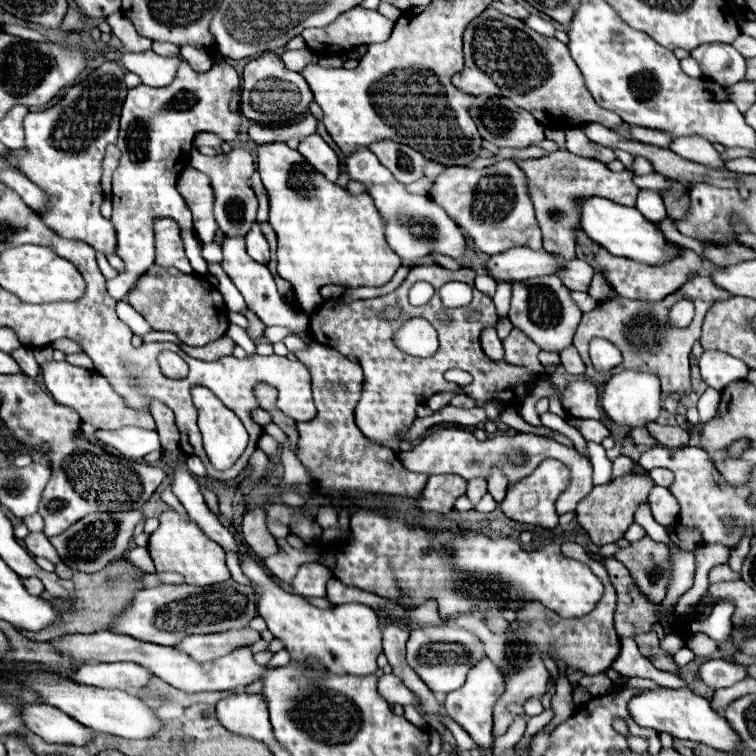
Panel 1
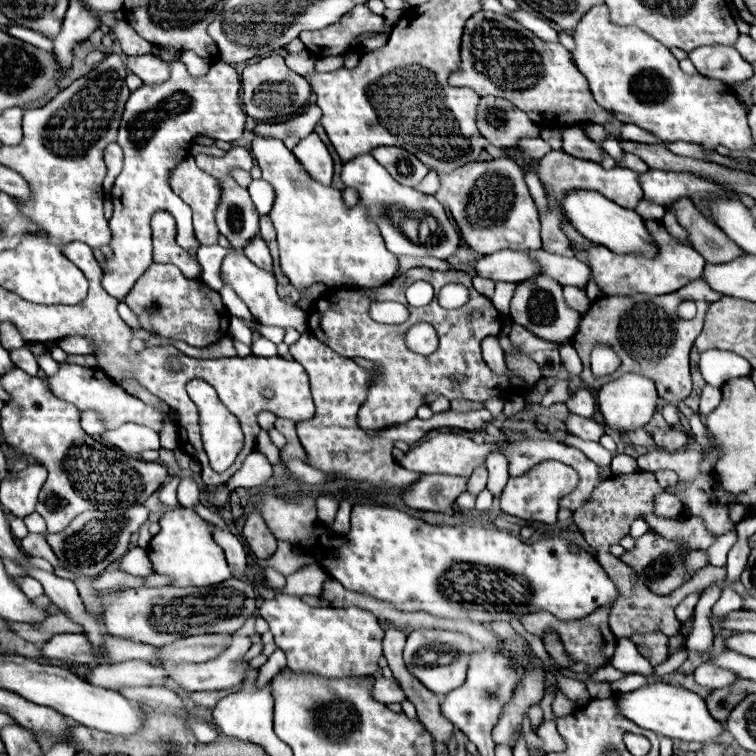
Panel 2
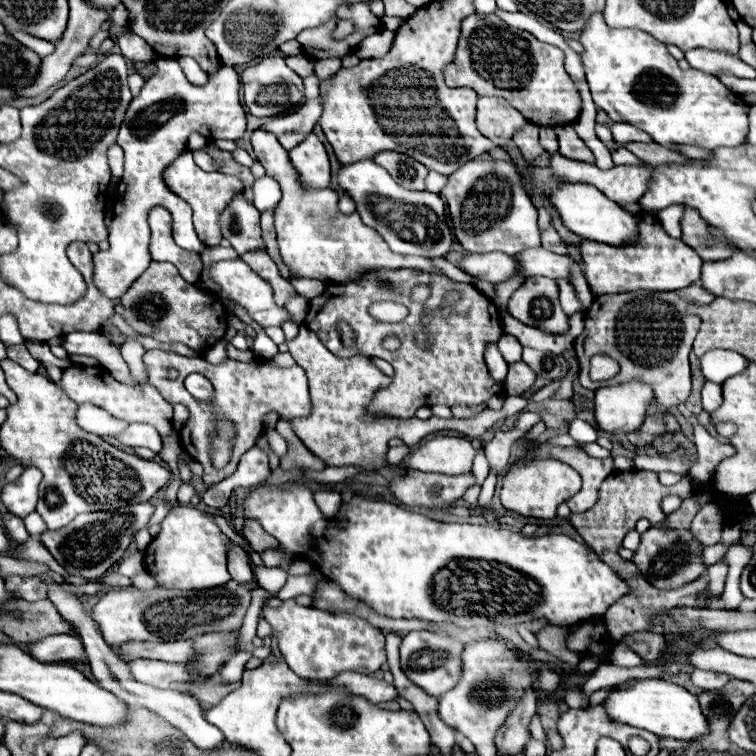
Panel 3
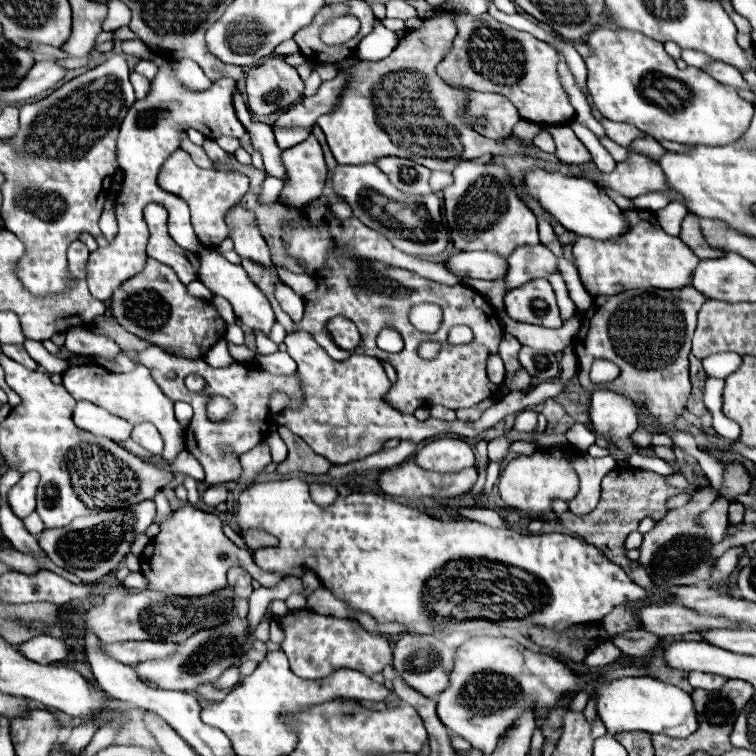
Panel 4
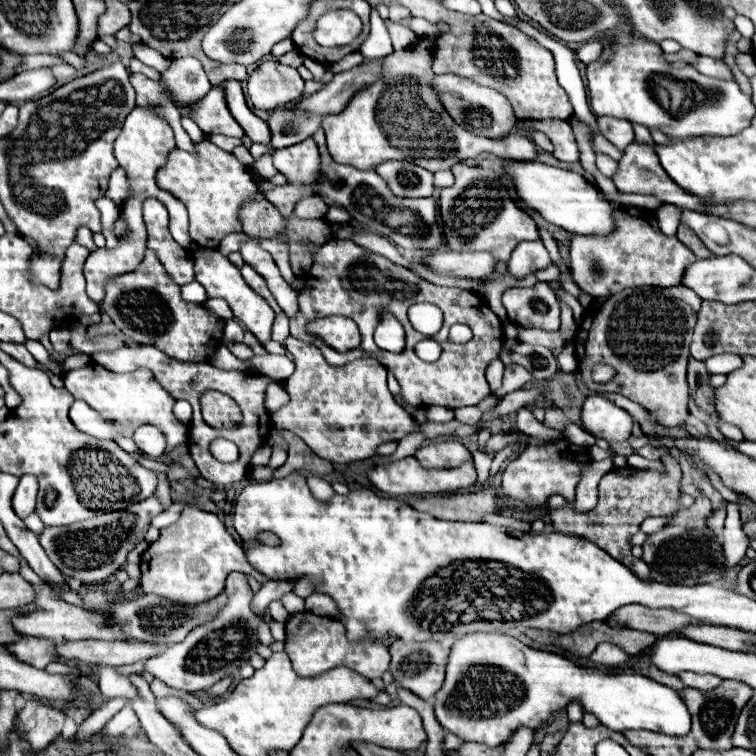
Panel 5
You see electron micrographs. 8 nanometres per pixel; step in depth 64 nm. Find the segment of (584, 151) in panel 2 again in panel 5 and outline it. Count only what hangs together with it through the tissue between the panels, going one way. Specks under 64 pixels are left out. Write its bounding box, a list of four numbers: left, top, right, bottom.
[530,120,580,162]

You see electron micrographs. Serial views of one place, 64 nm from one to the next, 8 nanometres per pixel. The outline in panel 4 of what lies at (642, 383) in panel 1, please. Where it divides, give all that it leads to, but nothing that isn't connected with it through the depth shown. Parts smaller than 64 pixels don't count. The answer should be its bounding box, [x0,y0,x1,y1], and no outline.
[590,390,640,438]

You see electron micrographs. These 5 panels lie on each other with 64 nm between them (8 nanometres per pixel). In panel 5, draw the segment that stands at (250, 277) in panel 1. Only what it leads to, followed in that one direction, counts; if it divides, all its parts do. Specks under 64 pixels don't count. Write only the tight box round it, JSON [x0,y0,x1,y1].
[194,248,274,342]

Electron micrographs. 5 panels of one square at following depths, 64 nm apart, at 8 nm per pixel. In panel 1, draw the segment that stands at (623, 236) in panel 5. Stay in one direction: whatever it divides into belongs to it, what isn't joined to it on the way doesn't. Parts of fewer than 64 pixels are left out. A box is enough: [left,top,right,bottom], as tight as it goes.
[596,250,702,302]

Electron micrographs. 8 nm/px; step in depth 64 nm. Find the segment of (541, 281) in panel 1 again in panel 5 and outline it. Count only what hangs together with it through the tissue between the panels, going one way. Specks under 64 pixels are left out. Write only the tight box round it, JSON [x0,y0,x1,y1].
[502,282,560,330]

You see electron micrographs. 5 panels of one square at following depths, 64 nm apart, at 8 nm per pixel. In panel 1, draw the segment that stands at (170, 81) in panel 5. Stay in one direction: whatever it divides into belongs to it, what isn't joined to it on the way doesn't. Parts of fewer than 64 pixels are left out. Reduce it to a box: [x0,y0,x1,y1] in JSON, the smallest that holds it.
[180,46,212,72]

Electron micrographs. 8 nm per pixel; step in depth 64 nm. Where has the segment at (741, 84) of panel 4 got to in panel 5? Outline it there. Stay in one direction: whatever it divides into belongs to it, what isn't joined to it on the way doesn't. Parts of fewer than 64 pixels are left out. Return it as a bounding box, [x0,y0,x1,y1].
[692,56,734,80]

